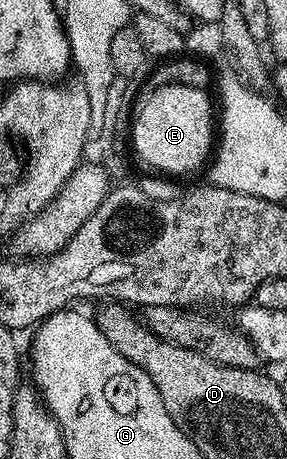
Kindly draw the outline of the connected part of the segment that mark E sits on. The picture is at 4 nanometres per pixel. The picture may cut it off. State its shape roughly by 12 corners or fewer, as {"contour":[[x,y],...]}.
{"contour":[[160,86],[134,120],[147,169],[182,178],[216,140],[210,94]]}

